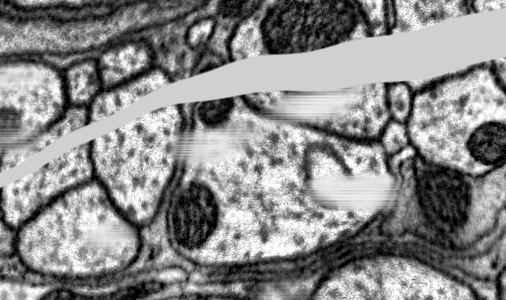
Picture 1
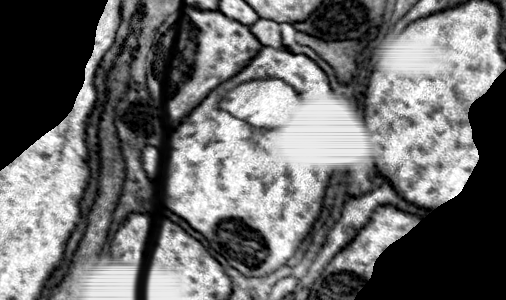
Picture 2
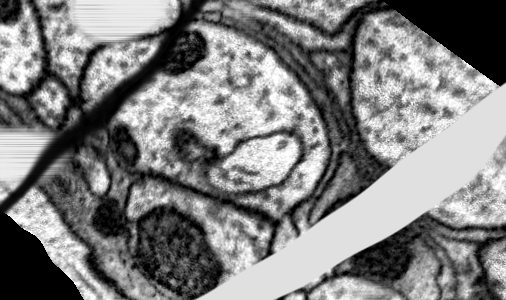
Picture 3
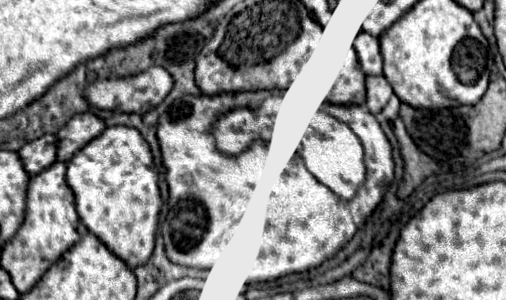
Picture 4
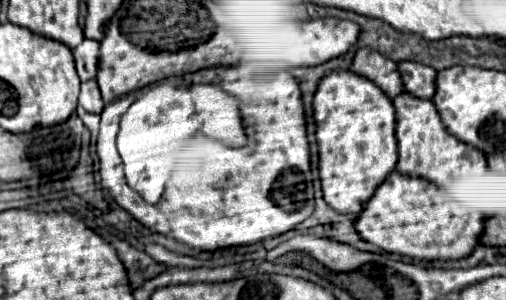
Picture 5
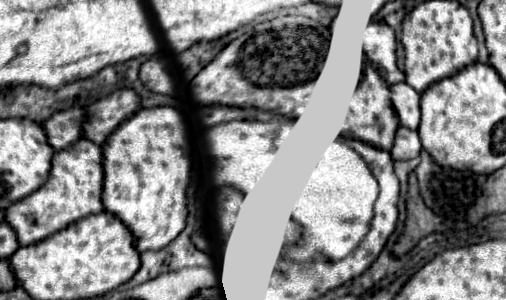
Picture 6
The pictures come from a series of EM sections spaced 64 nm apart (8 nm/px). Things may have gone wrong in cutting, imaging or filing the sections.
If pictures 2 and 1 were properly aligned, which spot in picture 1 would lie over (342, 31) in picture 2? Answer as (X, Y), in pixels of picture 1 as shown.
(430, 203)

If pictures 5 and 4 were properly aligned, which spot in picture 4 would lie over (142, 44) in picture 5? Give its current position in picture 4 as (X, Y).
(286, 45)

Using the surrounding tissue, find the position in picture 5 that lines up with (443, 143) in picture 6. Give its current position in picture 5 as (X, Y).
(61, 101)

